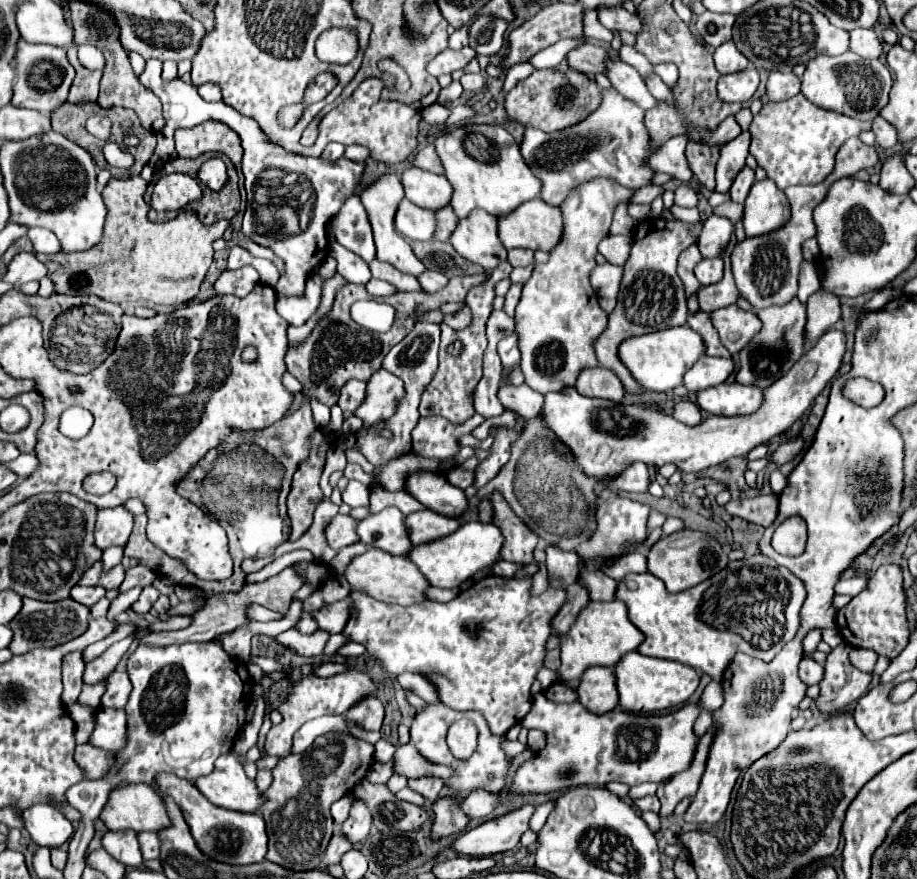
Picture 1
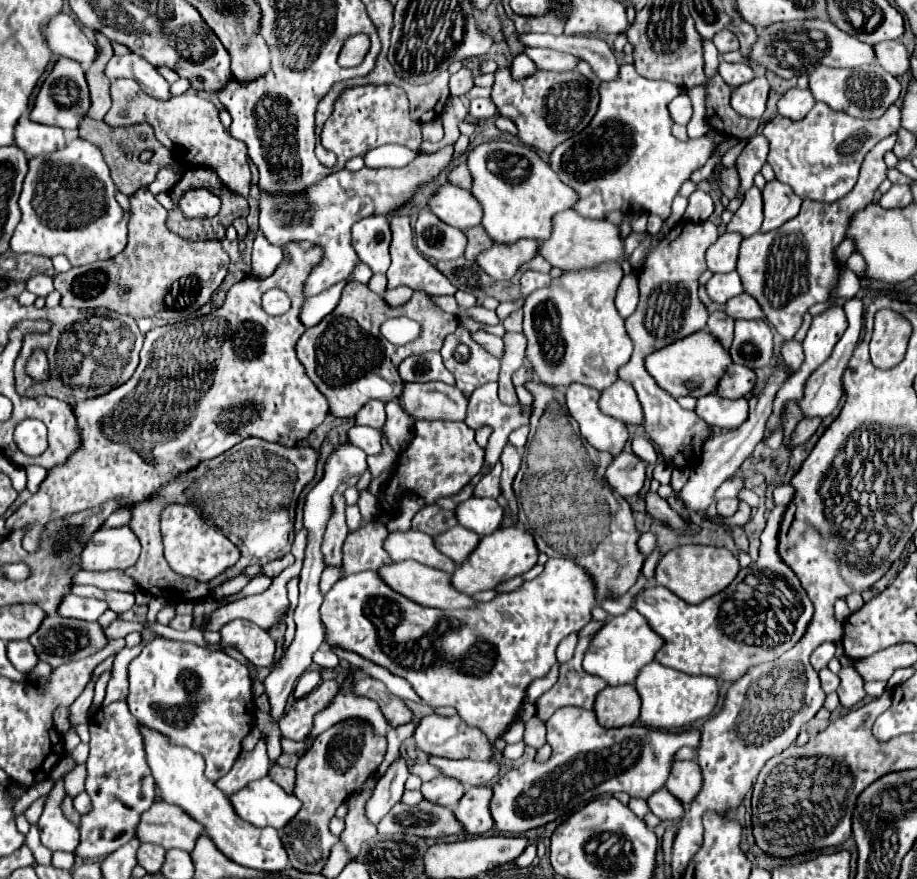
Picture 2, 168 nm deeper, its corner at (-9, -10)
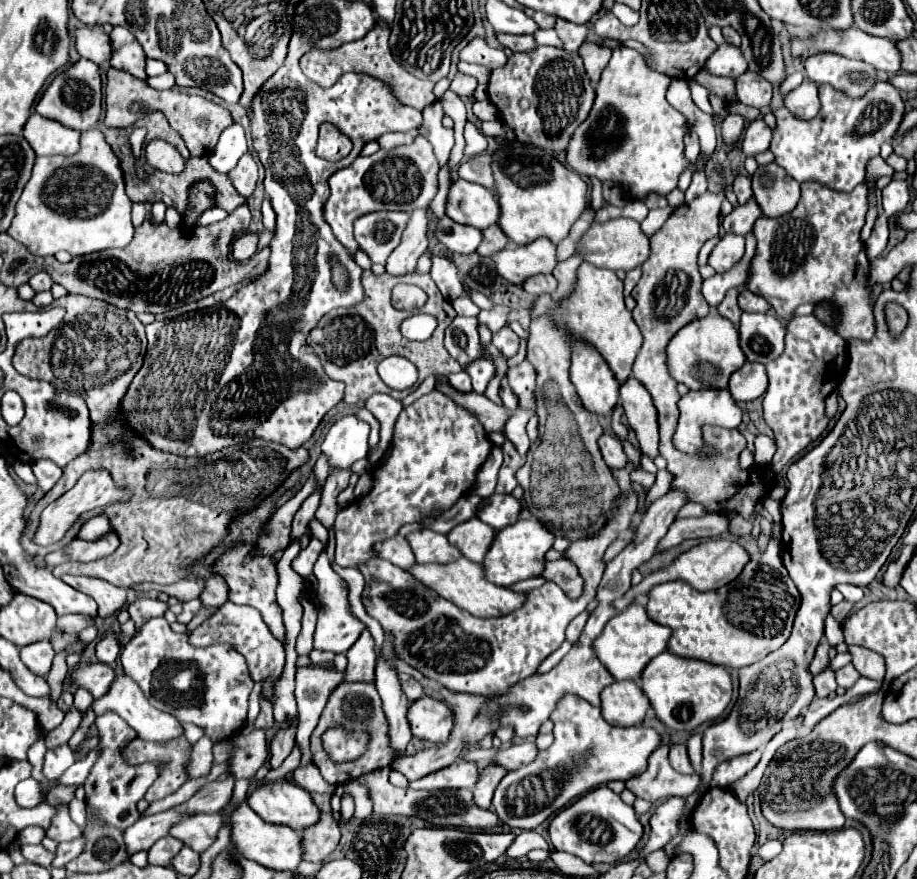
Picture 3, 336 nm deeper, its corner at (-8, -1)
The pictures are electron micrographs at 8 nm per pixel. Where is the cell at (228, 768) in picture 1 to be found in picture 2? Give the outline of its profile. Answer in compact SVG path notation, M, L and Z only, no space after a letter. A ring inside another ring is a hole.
M268 776L262 780L254 780L244 786L240 792L230 796L234 812L244 820L258 828L272 826L276 830L284 828L288 820L296 816L300 810L300 800L292 794L286 794L276 782Z

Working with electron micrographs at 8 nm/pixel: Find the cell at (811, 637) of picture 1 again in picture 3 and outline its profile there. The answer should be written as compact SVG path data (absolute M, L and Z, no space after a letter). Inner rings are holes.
M823 639L819 643L819 647L817 647L817 651L815 651L815 659L811 661L811 667L809 667L811 675L817 675L817 673L821 673L827 667L827 663L829 663L829 649L831 649L831 645Z

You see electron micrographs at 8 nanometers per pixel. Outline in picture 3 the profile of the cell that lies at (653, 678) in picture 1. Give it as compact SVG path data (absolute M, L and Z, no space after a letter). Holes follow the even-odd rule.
M669 651L657 655L641 675L643 691L649 697L655 715L675 731L693 731L703 723L717 721L733 697L733 681L725 667L677 657Z

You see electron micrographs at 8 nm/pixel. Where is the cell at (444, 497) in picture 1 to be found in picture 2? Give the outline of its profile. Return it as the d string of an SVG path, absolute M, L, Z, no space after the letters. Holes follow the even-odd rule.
M474 496L474 498L458 504L454 514L456 514L460 526L464 526L480 536L494 532L502 522L502 506L498 506L496 500L492 500L492 498Z

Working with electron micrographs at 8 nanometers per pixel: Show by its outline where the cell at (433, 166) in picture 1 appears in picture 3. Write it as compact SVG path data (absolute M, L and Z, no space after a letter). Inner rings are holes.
M485 151L483 155L477 155L477 157L471 157L467 161L463 161L459 165L459 177L465 179L465 181L471 181L471 183L479 183L487 189L493 191L495 187L495 181L493 181L493 175L491 175L491 153Z

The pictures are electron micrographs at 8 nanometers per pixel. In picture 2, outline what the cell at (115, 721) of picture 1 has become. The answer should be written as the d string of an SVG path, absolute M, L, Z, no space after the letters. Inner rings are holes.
M114 702L94 712L90 718L90 734L86 792L92 796L92 812L80 820L80 844L76 848L76 856L86 860L104 858L132 840L140 814L154 802L154 778L146 764L144 740L126 702Z

